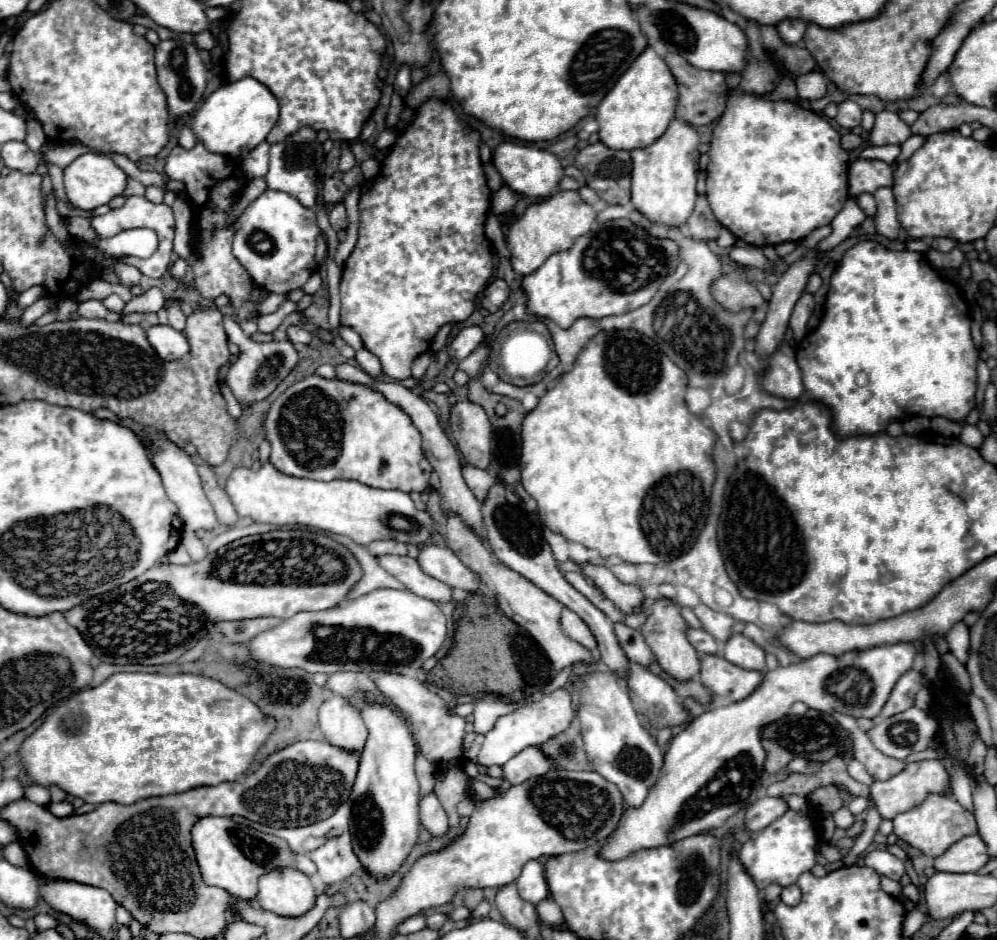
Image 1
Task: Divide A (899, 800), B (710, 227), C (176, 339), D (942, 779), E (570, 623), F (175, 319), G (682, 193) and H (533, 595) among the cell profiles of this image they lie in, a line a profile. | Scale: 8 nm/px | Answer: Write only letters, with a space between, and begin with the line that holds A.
A D
B
C
E
F
G
H

